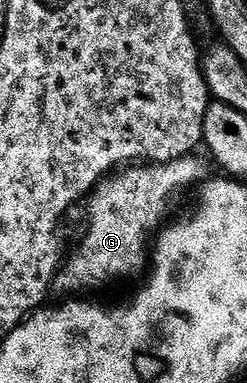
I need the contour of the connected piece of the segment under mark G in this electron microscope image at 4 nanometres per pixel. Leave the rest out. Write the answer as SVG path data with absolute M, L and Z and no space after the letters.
M188 156L172 162L154 164L131 164L104 178L91 191L85 202L85 206L88 206L87 235L83 238L83 247L72 258L70 255L64 261L59 273L55 275L54 289L67 294L63 296L79 296L82 295L79 294L82 290L95 290L106 282L115 282L118 278L131 278L142 266L144 269L149 262L149 239L164 225L163 217L167 214L167 205L170 204L171 197L189 189L190 186L198 187L208 177L206 164L195 157Z

